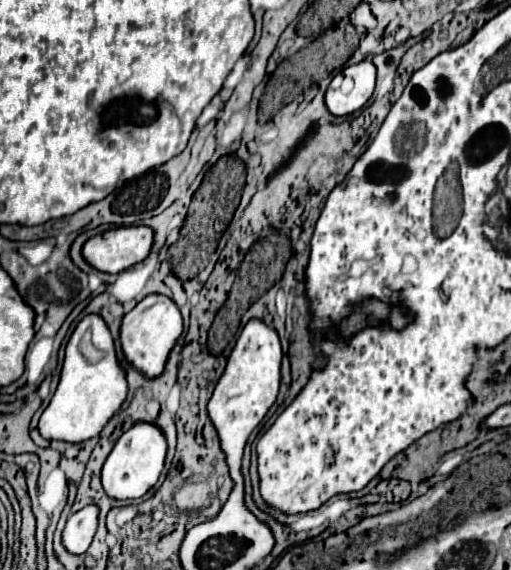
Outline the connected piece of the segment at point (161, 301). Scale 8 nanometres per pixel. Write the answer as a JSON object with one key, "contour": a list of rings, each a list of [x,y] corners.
{"contour":[[[149,294],[145,296],[131,312],[123,316],[119,338],[121,338],[121,350],[129,364],[133,364],[145,378],[153,380],[159,378],[165,370],[169,352],[173,350],[177,338],[183,332],[183,318],[175,302],[161,294]]]}

